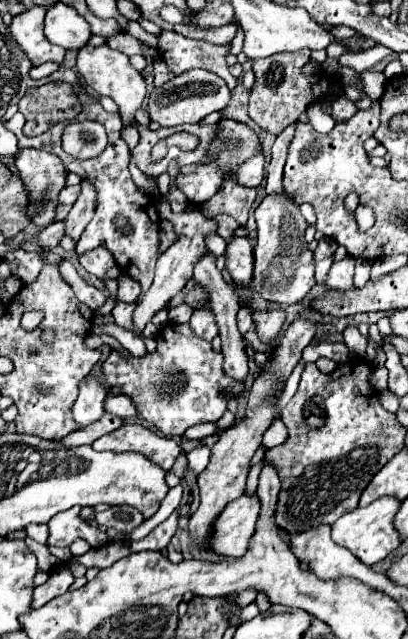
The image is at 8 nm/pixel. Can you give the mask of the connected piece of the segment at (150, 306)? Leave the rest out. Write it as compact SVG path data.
M158 197L156 199L156 209L160 213L160 217L168 219L174 223L176 233L180 235L180 239L164 253L158 257L158 265L156 265L156 279L152 283L152 287L142 293L140 301L136 303L134 315L132 315L132 323L134 323L134 335L140 335L142 329L146 327L146 323L154 317L154 313L158 313L160 309L164 309L168 305L168 301L178 295L184 285L192 279L192 269L194 269L194 261L198 261L198 257L202 257L202 253L206 253L206 245L204 245L204 235L210 231L216 231L216 223L212 219L206 219L202 213L174 213L170 209L170 203L166 201L166 197Z

